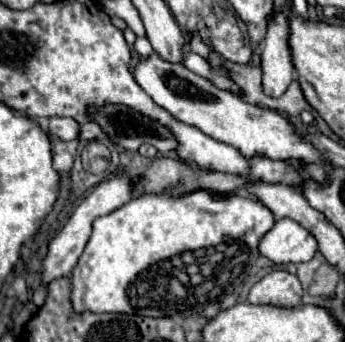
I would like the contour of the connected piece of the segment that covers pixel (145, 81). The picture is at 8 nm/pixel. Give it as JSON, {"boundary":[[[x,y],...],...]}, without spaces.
{"boundary":[[[151,54],[139,60],[139,64],[133,68],[133,78],[153,98],[153,102],[167,110],[173,118],[199,128],[201,132],[219,142],[235,146],[245,158],[261,154],[273,160],[297,158],[305,164],[325,162],[325,158],[321,158],[321,154],[309,142],[301,140],[295,126],[279,112],[247,104],[233,92],[225,92],[215,84],[209,84],[209,80],[193,74],[183,64],[171,64],[161,60],[157,54]]]}

